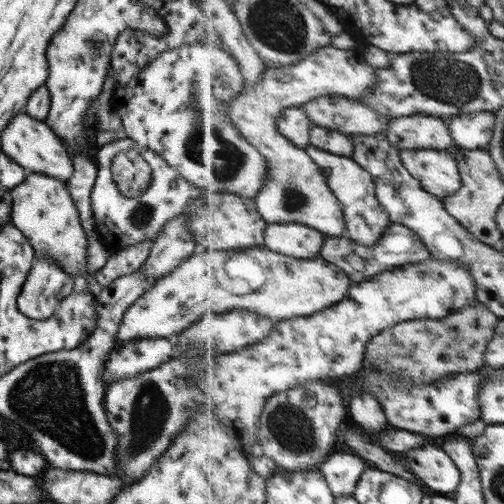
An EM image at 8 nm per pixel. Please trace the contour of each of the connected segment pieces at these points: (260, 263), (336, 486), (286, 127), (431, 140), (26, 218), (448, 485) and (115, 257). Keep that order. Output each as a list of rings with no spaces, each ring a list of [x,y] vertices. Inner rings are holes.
[[[268,245],[238,251],[198,249],[168,275],[156,280],[150,290],[128,307],[118,327],[113,350],[118,350],[128,340],[168,339],[185,331],[202,316],[216,316],[234,309],[254,311],[274,319],[274,322],[309,317],[342,302],[350,294],[354,284],[348,271],[323,256],[318,259],[299,259],[276,252]]]
[[[333,452],[319,469],[327,477],[334,495],[352,497],[355,496],[361,479],[368,471],[368,462],[358,454]]]
[[[292,107],[281,112],[277,119],[278,134],[286,136],[298,147],[307,149],[313,144],[313,128],[317,126],[306,107]]]
[[[426,114],[393,118],[388,136],[401,150],[446,151],[456,144],[448,119]]]
[[[27,172],[22,184],[10,190],[12,198],[11,223],[20,229],[34,247],[36,259],[48,258],[56,261],[66,273],[88,276],[86,253],[88,240],[84,232],[79,212],[74,205],[67,183],[42,173]]]
[[[426,444],[423,448],[416,448],[415,450],[410,451],[408,454],[410,458],[410,464],[414,468],[414,474],[418,478],[422,478],[422,482],[432,490],[438,490],[438,492],[453,492],[456,493],[458,488],[461,487],[463,482],[463,473],[458,467],[457,462],[453,459],[453,456],[450,456],[449,452],[444,450],[444,447],[438,448],[436,444],[430,446]]]
[[[146,240],[146,242],[118,250],[117,253],[110,256],[106,264],[94,274],[98,284],[102,287],[108,287],[109,284],[119,276],[137,271],[144,265],[144,262],[146,262],[151,248],[152,240],[150,240],[150,242]]]

